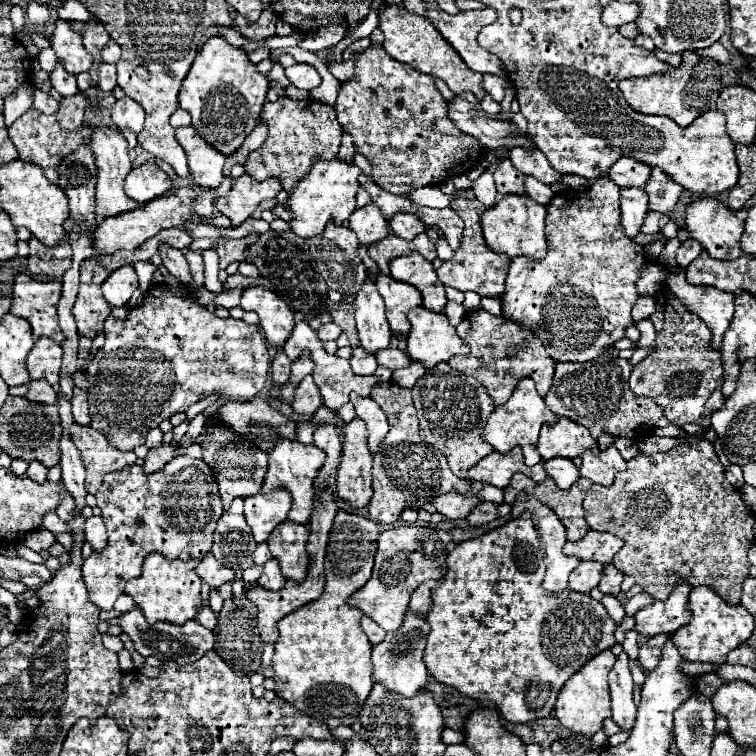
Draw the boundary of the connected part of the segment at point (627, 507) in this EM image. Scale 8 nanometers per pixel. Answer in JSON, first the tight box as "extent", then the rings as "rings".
{"extent":[583,439,755,605],"rings":[[[707,439],[685,443],[665,453],[637,453],[627,461],[627,469],[615,475],[613,485],[595,485],[589,489],[583,509],[589,529],[607,531],[623,539],[623,547],[615,555],[613,563],[625,575],[631,575],[637,585],[643,587],[643,593],[663,601],[675,581],[685,579],[691,585],[707,585],[715,589],[731,605],[739,603],[741,583],[749,575],[747,549],[753,543],[755,515],[747,509],[739,491],[725,479],[725,469]]]}

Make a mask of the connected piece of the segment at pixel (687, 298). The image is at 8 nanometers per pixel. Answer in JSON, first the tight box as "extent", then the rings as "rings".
{"extent":[667,269,733,351],"rings":[[[671,269],[671,277],[667,279],[669,289],[673,289],[673,293],[691,309],[695,311],[711,329],[711,349],[713,351],[721,351],[721,339],[725,333],[725,325],[731,321],[733,317],[733,297],[731,293],[719,291],[719,289],[711,289],[707,287],[695,287],[695,285],[687,285],[685,281],[685,271],[673,271]]]}

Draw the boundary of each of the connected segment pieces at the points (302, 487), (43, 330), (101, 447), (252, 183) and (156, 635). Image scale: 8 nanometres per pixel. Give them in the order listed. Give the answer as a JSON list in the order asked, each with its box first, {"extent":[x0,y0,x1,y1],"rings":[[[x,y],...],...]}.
[{"extent":[261,439,325,523],"rings":[[[283,439],[283,441],[277,441],[275,447],[271,447],[267,451],[267,455],[269,455],[269,467],[267,467],[267,475],[265,475],[261,491],[267,493],[275,487],[289,489],[293,495],[293,507],[289,511],[289,519],[295,523],[307,523],[311,509],[313,509],[313,487],[311,485],[313,485],[313,477],[315,477],[317,469],[321,469],[323,459],[325,459],[323,449],[319,449],[315,445],[303,445],[299,441]]]},{"extent":[11,273,65,343],"rings":[[[25,273],[15,277],[11,313],[23,317],[33,327],[33,339],[43,335],[57,343],[65,341],[59,329],[57,303],[61,299],[61,281],[35,281]]]},{"extent":[71,425,135,493],"rings":[[[73,425],[71,437],[81,451],[81,459],[87,469],[87,493],[95,493],[99,485],[103,483],[105,474],[119,471],[123,467],[129,467],[135,463],[134,452],[117,451],[109,445],[109,441],[103,437],[103,433],[95,431],[89,425]]]},{"extent":[215,173,281,227],"rings":[[[245,173],[241,177],[233,179],[231,193],[225,197],[219,197],[215,201],[215,207],[219,213],[223,213],[225,217],[231,219],[233,227],[237,227],[253,215],[253,211],[257,209],[257,205],[261,201],[277,197],[279,191],[281,191],[281,181],[277,177],[257,181]]]},{"extent":[119,605,215,663],"rings":[[[135,605],[131,611],[121,613],[119,623],[123,627],[123,631],[131,637],[135,651],[141,653],[143,657],[155,655],[161,661],[177,661],[177,663],[191,663],[197,661],[207,649],[215,649],[215,637],[209,629],[205,629],[201,623],[197,623],[195,619],[183,623],[183,625],[175,625],[175,623],[167,623],[167,621],[157,621],[157,623],[147,623],[147,619],[143,617],[143,611],[139,605]]]}]

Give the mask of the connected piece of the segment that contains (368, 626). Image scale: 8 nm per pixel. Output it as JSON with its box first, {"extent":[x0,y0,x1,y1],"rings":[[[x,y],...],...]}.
{"extent":[361,617,385,643],"rings":[[[363,617],[363,619],[361,619],[361,629],[367,633],[367,637],[369,637],[371,643],[379,643],[379,641],[385,639],[383,627],[379,627],[371,617]]]}

